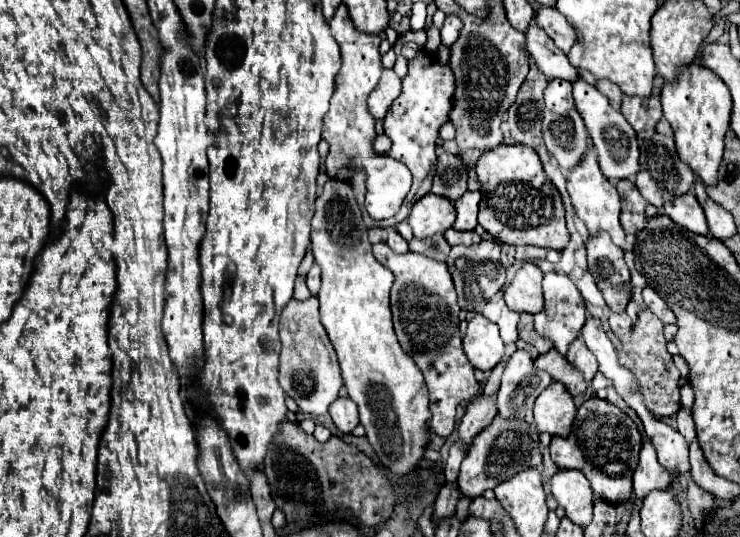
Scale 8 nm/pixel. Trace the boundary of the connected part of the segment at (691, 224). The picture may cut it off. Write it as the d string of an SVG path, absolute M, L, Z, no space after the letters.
M686 192L686 196L676 196L674 200L668 200L664 204L664 214L670 216L676 224L690 228L690 232L708 234L708 224L694 192Z

